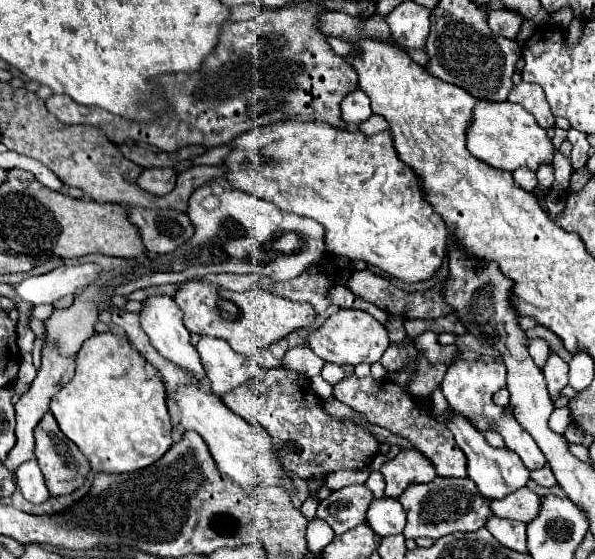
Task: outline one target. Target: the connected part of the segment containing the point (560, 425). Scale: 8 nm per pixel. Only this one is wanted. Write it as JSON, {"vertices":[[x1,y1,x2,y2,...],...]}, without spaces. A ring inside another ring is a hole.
{"vertices":[[567,406,555,408,548,421,550,429,561,435,564,435,571,423,572,418]]}

